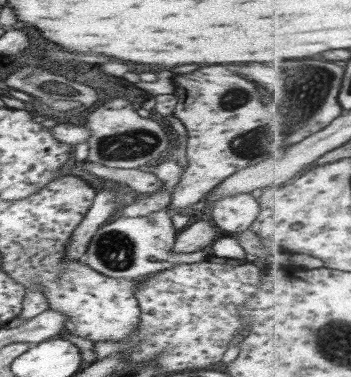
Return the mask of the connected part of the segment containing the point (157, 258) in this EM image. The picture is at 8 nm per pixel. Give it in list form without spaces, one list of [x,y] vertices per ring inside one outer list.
[[[165,210],[138,217],[121,216],[96,230],[87,243],[82,261],[91,270],[102,275],[132,280],[142,275],[153,275],[155,272],[170,269],[180,263],[198,263],[209,257],[208,249],[175,254],[171,249],[177,233]]]

